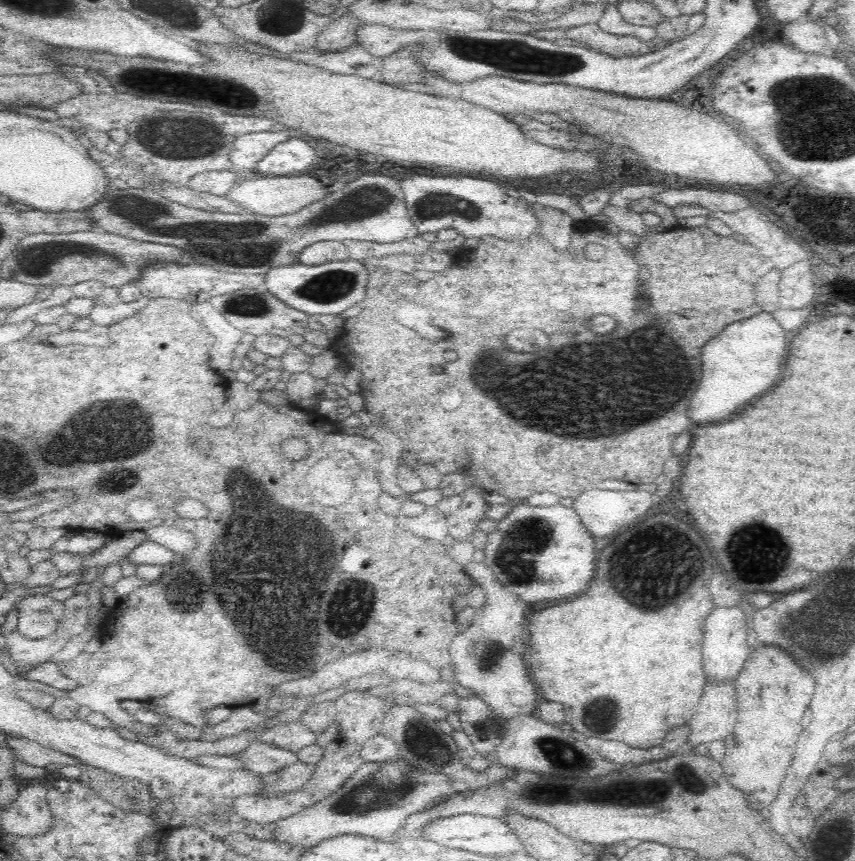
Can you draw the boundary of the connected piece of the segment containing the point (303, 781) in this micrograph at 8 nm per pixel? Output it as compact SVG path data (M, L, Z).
M296 762L270 772L264 776L264 791L261 796L280 797L286 793L301 790L312 778L316 765Z

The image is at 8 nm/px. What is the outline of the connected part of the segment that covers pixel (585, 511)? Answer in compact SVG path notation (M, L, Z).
M597 486L590 492L583 492L578 498L571 500L569 505L574 506L576 514L580 516L580 520L584 522L586 530L592 536L604 538L604 536L610 536L612 532L620 530L622 526L634 524L644 514L644 510L650 510L652 496L648 492L642 492L642 490L618 492L618 490L602 490Z

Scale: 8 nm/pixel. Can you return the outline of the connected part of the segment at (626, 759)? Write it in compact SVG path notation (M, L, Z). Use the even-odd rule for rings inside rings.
M583 737L586 744L591 750L598 752L602 757L606 757L608 761L614 764L630 764L630 762L645 765L647 762L662 761L668 757L665 751L659 746L653 748L632 748L628 744L622 742L614 742L614 740L603 740L602 738Z

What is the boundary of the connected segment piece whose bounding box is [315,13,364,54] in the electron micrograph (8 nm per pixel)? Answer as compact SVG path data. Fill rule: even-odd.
M347 13L334 19L318 37L315 47L319 52L342 52L357 43L357 30L364 25L357 18Z

